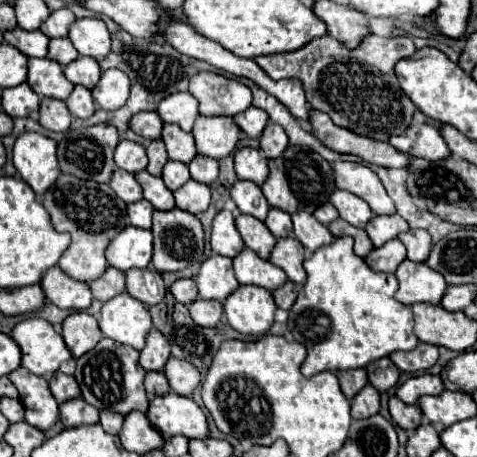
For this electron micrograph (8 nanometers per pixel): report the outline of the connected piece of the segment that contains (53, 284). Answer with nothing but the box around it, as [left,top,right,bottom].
[41,267,91,311]

